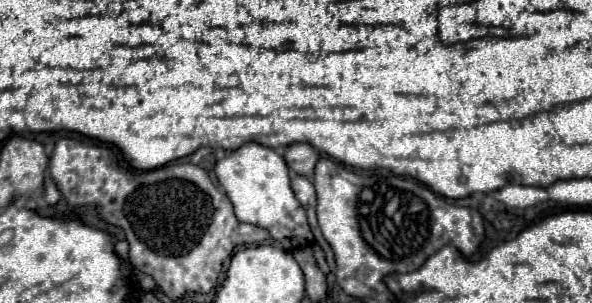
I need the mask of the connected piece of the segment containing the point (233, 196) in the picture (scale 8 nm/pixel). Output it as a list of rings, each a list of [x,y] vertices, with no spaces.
[[[245,143],[243,147],[227,153],[221,161],[217,161],[215,175],[221,187],[227,191],[239,221],[267,229],[275,241],[289,245],[285,249],[295,249],[299,243],[301,247],[313,243],[307,215],[291,191],[289,169],[279,151],[261,143]]]

